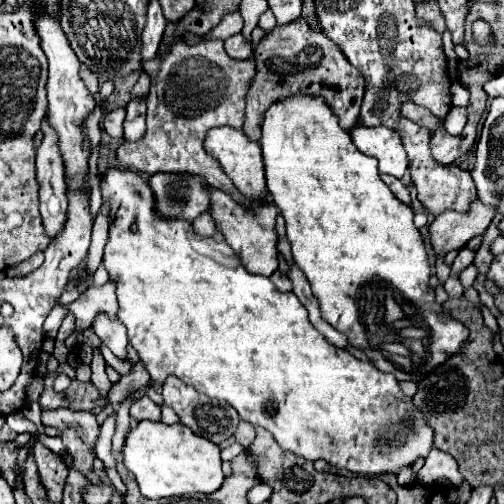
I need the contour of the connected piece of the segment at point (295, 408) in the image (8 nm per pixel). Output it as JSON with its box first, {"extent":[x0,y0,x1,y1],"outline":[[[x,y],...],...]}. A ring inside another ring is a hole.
{"extent":[100,168,434,476],"outline":[[[112,168],[102,178],[100,188],[102,188],[104,204],[110,204],[110,208],[112,208],[112,212],[110,212],[110,236],[108,236],[108,242],[104,248],[104,266],[110,274],[110,278],[116,280],[116,296],[118,296],[118,304],[120,304],[118,320],[126,326],[128,342],[138,350],[140,360],[146,364],[154,382],[162,384],[170,374],[174,374],[180,380],[184,380],[186,384],[194,386],[198,392],[202,392],[210,398],[218,398],[218,400],[228,402],[232,408],[236,408],[240,418],[250,422],[252,426],[266,428],[274,436],[274,440],[280,444],[282,450],[294,452],[294,454],[304,456],[306,460],[312,460],[312,462],[318,458],[324,458],[330,466],[344,468],[344,470],[354,472],[354,474],[370,474],[370,476],[398,474],[404,466],[412,466],[418,458],[426,458],[430,454],[430,450],[434,448],[432,428],[428,428],[428,420],[424,420],[424,414],[412,404],[412,398],[402,394],[398,380],[392,374],[380,372],[370,362],[358,360],[352,354],[348,354],[346,350],[340,350],[340,348],[332,346],[330,342],[326,342],[324,336],[308,322],[308,312],[300,304],[296,294],[276,290],[276,286],[266,276],[248,274],[246,268],[242,266],[240,258],[236,256],[236,252],[232,252],[232,248],[228,248],[228,244],[222,238],[220,240],[218,238],[202,238],[192,230],[192,224],[188,224],[184,220],[160,220],[154,212],[154,194],[152,194],[152,190],[150,190],[150,186],[142,174]],[[134,222],[138,226],[136,232],[130,230],[130,226]]]}

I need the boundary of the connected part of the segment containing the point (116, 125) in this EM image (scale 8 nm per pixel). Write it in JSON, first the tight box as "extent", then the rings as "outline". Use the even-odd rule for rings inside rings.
{"extent":[102,108,126,140],"outline":[[[118,108],[118,110],[112,110],[104,116],[102,120],[102,128],[108,132],[108,136],[120,140],[122,138],[122,122],[124,122],[124,116],[126,116],[126,110],[124,108]]]}

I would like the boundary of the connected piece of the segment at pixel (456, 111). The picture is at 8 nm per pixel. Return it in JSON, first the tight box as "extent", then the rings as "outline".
{"extent":[444,108,466,134],"outline":[[[452,108],[444,120],[444,128],[450,132],[450,134],[460,134],[464,130],[464,124],[466,124],[466,108]]]}

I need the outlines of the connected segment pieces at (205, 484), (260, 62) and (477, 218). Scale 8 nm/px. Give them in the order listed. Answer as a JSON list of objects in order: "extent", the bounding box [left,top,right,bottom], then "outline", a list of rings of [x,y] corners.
[{"extent":[122,422,224,498],"outline":[[[138,422],[138,426],[128,432],[122,454],[126,468],[136,476],[140,492],[146,498],[212,494],[224,482],[218,444],[192,434],[184,424],[166,426],[162,422]]]},{"extent":[242,18,364,142],"outline":[[[298,18],[296,22],[286,26],[276,26],[272,32],[268,32],[256,46],[254,60],[256,78],[248,90],[246,120],[242,128],[252,142],[260,142],[260,120],[264,118],[264,108],[268,108],[268,104],[274,104],[276,100],[282,100],[284,96],[294,94],[324,98],[324,102],[338,116],[344,130],[350,130],[358,124],[360,104],[364,96],[362,74],[352,64],[348,64],[348,60],[344,58],[340,48],[332,44],[332,40],[328,40],[320,30],[310,30],[304,18]]]},{"extent":[430,200,496,256],"outline":[[[472,200],[468,212],[442,212],[430,224],[430,240],[436,256],[448,254],[450,250],[460,250],[468,244],[470,238],[482,236],[490,222],[496,216],[496,208],[488,208],[488,204],[480,204],[480,200]]]}]

